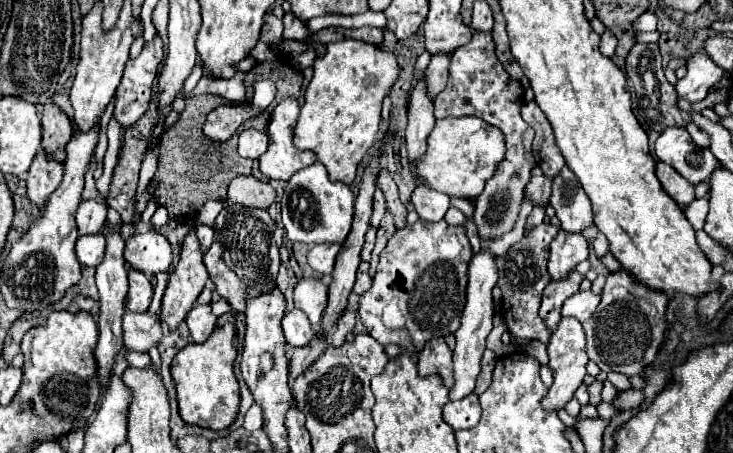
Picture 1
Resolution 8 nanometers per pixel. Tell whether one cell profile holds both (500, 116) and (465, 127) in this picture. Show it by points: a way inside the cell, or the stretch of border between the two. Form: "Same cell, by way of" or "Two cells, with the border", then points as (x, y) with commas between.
Two cells, with the border (437, 119), (471, 116), (483, 120), (490, 124), (490, 126), (495, 126), (498, 130), (502, 131), (505, 140), (504, 159), (497, 165), (492, 176)

